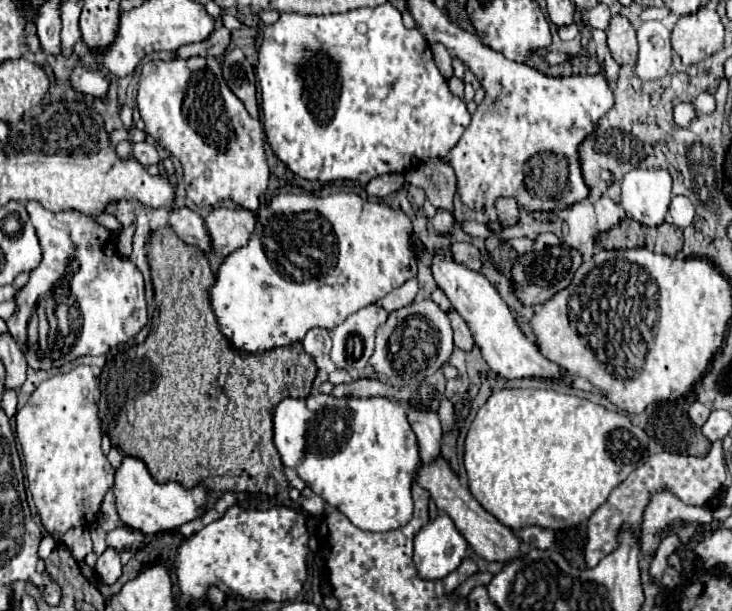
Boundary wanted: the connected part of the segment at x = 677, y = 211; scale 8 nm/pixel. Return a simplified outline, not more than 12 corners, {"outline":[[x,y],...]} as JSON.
{"outline":[[673,196],[669,216],[677,228],[693,222],[695,206],[687,196]]}

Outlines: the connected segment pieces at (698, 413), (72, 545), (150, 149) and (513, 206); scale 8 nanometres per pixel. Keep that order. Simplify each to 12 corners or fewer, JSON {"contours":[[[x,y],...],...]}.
{"contours":[[[693,402],[689,408],[693,424],[703,426],[711,410],[701,402]],[[73,528],[61,540],[77,562],[91,552],[87,528]],[[149,142],[133,146],[133,158],[143,166],[159,162],[157,148]],[[513,198],[497,200],[501,226],[517,222],[519,208]]]}

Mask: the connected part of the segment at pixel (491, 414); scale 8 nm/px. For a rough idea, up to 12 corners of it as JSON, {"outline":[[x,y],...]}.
{"outline":[[493,390],[471,494],[515,532],[587,520],[647,460],[627,414]]}

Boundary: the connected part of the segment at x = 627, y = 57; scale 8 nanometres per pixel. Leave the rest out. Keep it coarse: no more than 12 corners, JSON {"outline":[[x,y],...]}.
{"outline":[[625,16],[611,18],[605,32],[615,62],[633,66],[637,36]]}

